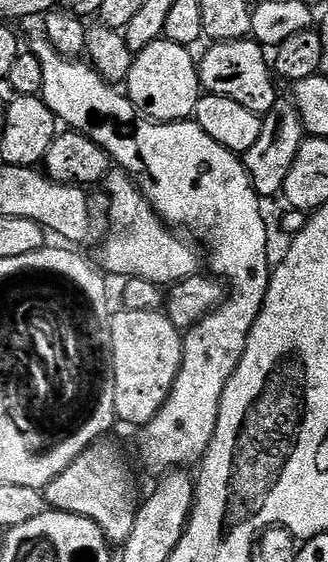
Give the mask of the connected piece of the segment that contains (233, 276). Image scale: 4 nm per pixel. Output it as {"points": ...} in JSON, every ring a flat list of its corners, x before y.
{"points":[[38,37,34,41,31,52,43,67,40,96,45,100,47,109,51,109,51,113,56,115,68,130,86,135,91,141,95,141,95,145,103,148,110,160,132,177,133,183,143,193,143,197,147,197,149,204,157,211,158,217,165,220,166,224,177,229,186,227,187,230,201,235,202,241,209,246,207,267,210,269,208,270,222,281,228,283,229,279,228,286,231,290,226,294,221,306,216,307,206,319,199,320,194,327,184,332,181,345,183,361,175,377,175,385,171,389,169,399,163,405,163,409,159,409,157,416,139,431,141,459,147,466,158,467,158,472,165,473,170,469,184,468,181,467,184,463,196,464,205,458,205,450,209,448,209,442,215,433,223,389,243,357,247,337,267,297,271,278,271,268,267,259,267,233,270,224,265,223,265,215,261,212,262,196,254,189,251,177,238,152,228,151,226,147,219,145,219,141,207,137,207,133,203,133,203,129,195,121,159,123,142,115,139,108,129,100,128,94,121,92,120,95,117,92,120,90,105,80,88,62,74,61,68,55,61,55,44,37]]}

